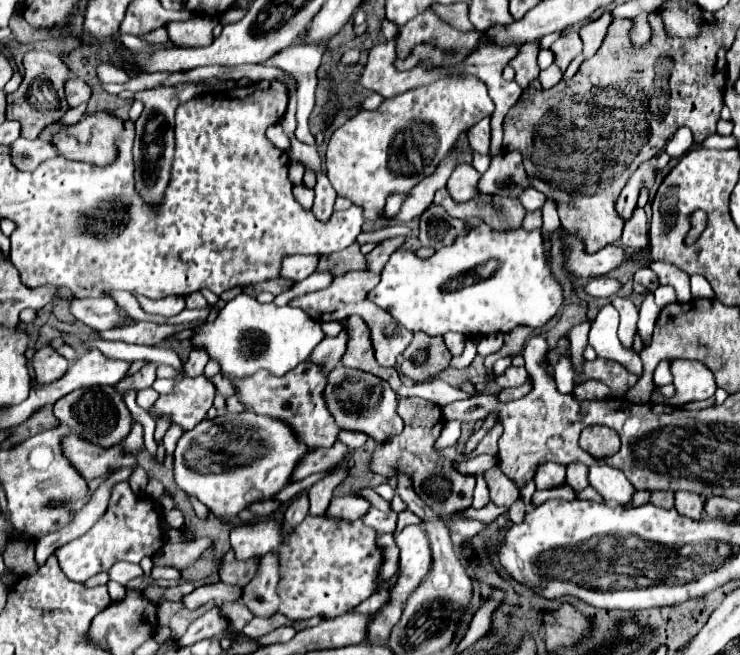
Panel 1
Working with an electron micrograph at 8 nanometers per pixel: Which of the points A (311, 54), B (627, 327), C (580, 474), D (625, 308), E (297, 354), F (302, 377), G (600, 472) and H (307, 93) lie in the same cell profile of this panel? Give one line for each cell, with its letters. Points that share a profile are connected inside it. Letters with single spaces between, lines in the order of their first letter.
A H
B D
C
E
F
G

